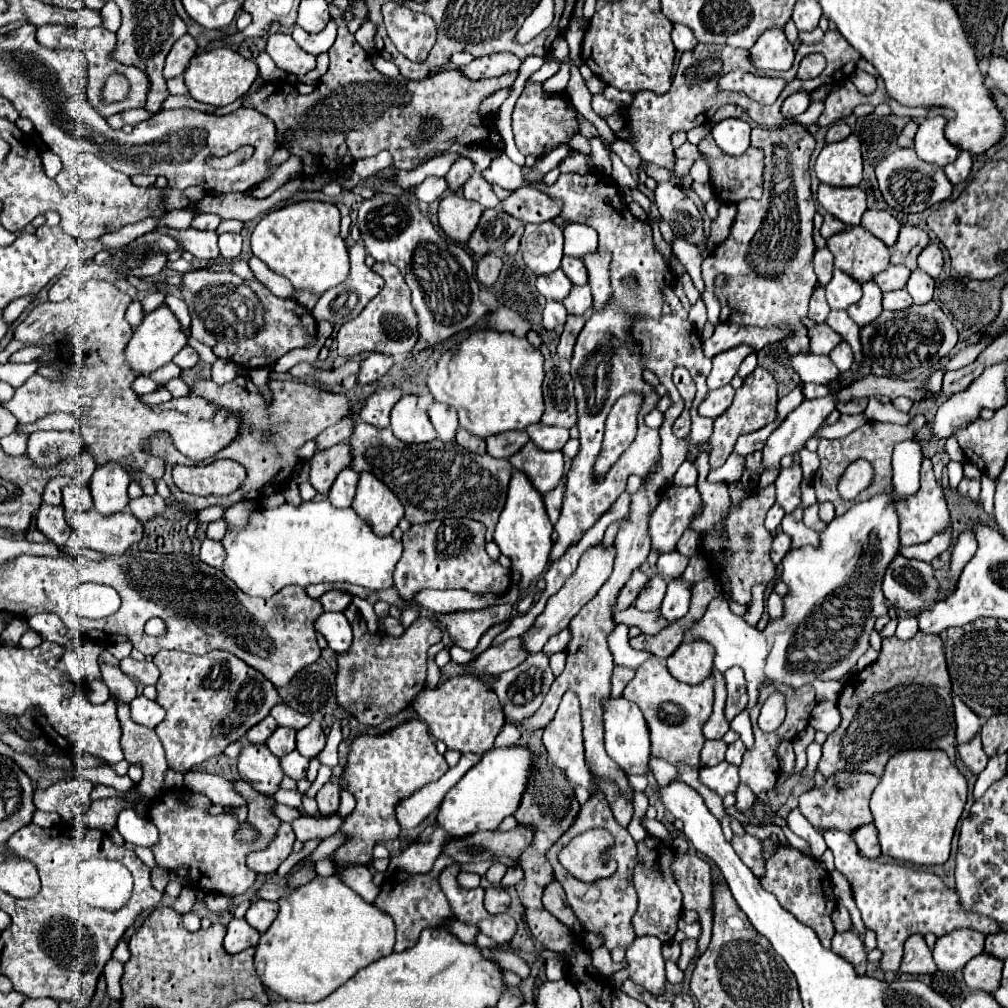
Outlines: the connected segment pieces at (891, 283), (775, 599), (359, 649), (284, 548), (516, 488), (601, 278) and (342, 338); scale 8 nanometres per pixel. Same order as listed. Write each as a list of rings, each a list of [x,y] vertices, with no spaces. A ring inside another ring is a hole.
[[[890,265],[882,273],[874,275],[874,283],[878,283],[878,287],[882,291],[896,291],[896,289],[904,289],[906,287],[908,277],[910,277],[910,271],[906,267]]]
[[[770,593],[768,613],[770,613],[770,619],[780,619],[784,615],[784,601],[782,601],[782,597],[778,593]]]
[[[354,605],[344,609],[348,623],[352,625],[354,639],[348,651],[338,655],[336,671],[336,701],[348,715],[356,717],[366,727],[378,727],[384,719],[398,715],[412,699],[424,689],[428,649],[442,641],[442,627],[428,617],[420,617],[406,629],[402,637],[386,635],[384,631],[370,633],[366,621]]]
[[[328,499],[304,501],[298,507],[290,503],[276,509],[258,507],[246,527],[228,525],[222,545],[226,551],[222,573],[244,593],[264,599],[286,585],[306,587],[310,583],[354,583],[370,591],[388,589],[394,585],[392,573],[402,555],[400,541],[392,535],[374,535],[350,507],[338,509]]]
[[[514,471],[508,487],[508,499],[494,531],[494,541],[500,547],[502,555],[506,555],[512,561],[510,569],[520,573],[522,581],[530,583],[538,579],[546,569],[550,547],[552,547],[550,535],[552,535],[552,523],[546,515],[542,495],[528,483],[528,477],[522,471]]]
[[[594,251],[590,255],[584,255],[582,261],[588,269],[588,285],[592,287],[592,297],[594,297],[592,311],[600,311],[612,297],[612,287],[610,287],[612,255],[608,251]]]
[[[374,263],[372,271],[382,275],[386,285],[364,307],[364,311],[356,319],[344,323],[338,329],[338,335],[336,335],[338,355],[354,357],[354,355],[364,353],[364,351],[376,351],[376,353],[384,353],[384,355],[392,355],[392,357],[406,357],[414,349],[414,345],[420,337],[416,311],[410,303],[410,289],[408,289],[404,277],[400,275],[398,267],[392,263]]]

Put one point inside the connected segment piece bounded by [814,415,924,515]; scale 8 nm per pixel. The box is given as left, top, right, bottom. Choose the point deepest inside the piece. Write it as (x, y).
(874, 441)

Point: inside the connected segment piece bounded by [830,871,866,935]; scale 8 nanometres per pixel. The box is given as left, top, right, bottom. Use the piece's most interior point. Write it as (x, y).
(839, 884)

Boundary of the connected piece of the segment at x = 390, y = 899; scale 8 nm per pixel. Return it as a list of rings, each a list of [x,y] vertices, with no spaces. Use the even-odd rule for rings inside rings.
[[[440,855],[440,859],[434,863],[434,869],[428,875],[404,875],[404,873],[394,873],[390,875],[382,889],[380,895],[376,897],[374,905],[388,913],[394,919],[396,925],[396,945],[394,951],[406,951],[410,947],[416,945],[422,929],[426,927],[446,927],[448,919],[454,919],[454,913],[450,909],[450,903],[446,899],[446,895],[442,893],[440,885],[438,885],[438,877],[440,873],[450,867],[454,863],[454,859],[450,859],[448,855]]]

